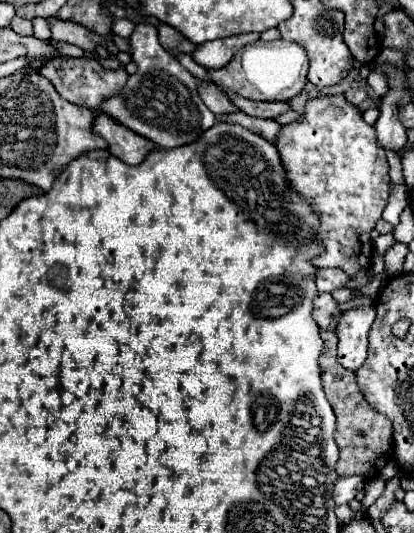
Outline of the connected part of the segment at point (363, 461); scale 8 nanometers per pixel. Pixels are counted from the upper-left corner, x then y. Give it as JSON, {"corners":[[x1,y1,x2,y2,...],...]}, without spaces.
{"corners":[[320,331,320,337,324,341,324,351,320,355,320,367,322,367,322,387,324,395,330,401,334,415,336,415,336,431,334,441,338,445,340,457,336,463,336,473,340,477,344,475,362,475,362,477,374,477,384,467,384,463,390,459,390,453,394,449,392,439,392,421,378,411,370,407,370,403,364,399,362,391,356,383,356,373,344,369,336,361,336,333,334,331]]}

